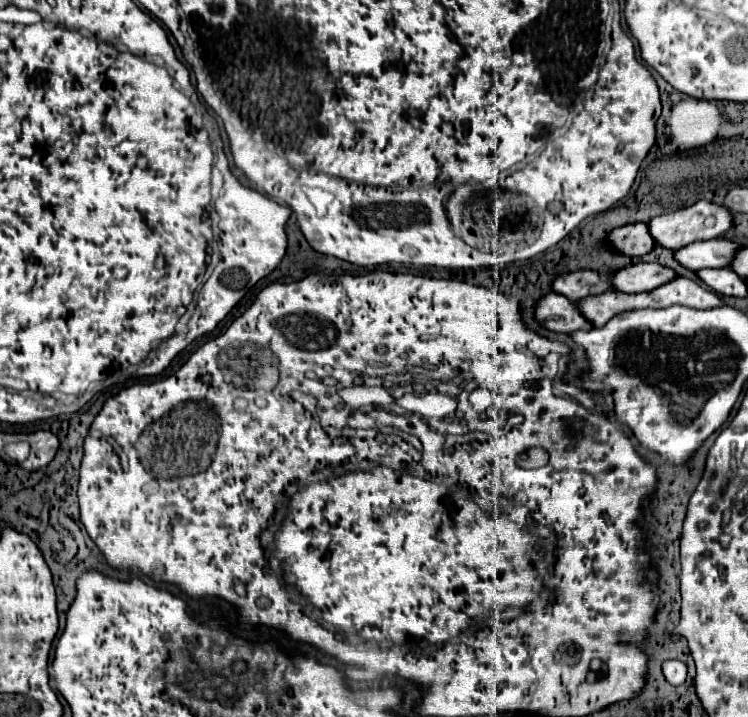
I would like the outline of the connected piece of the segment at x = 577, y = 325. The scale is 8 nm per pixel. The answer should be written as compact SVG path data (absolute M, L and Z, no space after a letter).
M548 293L538 299L534 319L544 329L554 333L574 333L580 329L592 329L592 325L584 321L584 317L578 313L576 305L556 293Z

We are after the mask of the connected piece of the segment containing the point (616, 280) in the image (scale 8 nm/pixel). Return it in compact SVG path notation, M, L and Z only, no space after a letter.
M634 263L624 269L618 269L612 275L612 289L624 293L642 293L652 291L666 281L672 281L676 273L658 263Z

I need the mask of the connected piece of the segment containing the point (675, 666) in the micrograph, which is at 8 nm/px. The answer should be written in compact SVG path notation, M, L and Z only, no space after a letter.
M664 661L662 673L670 685L682 685L686 681L686 665L680 661Z

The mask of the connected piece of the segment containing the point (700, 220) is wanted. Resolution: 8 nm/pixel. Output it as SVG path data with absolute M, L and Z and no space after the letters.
M698 201L690 207L684 207L684 209L678 209L678 211L672 211L672 213L666 213L666 215L658 215L654 217L650 223L648 223L648 231L652 235L652 239L666 247L666 249L680 249L688 243L694 243L694 241L704 241L704 239L716 239L720 237L722 233L726 233L728 229L732 227L732 215L726 207L720 207L716 203L710 203L710 201Z

